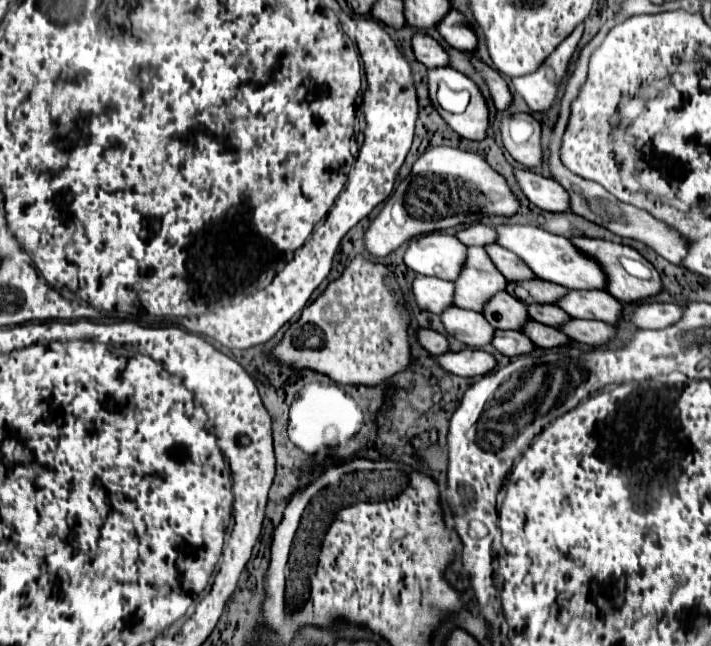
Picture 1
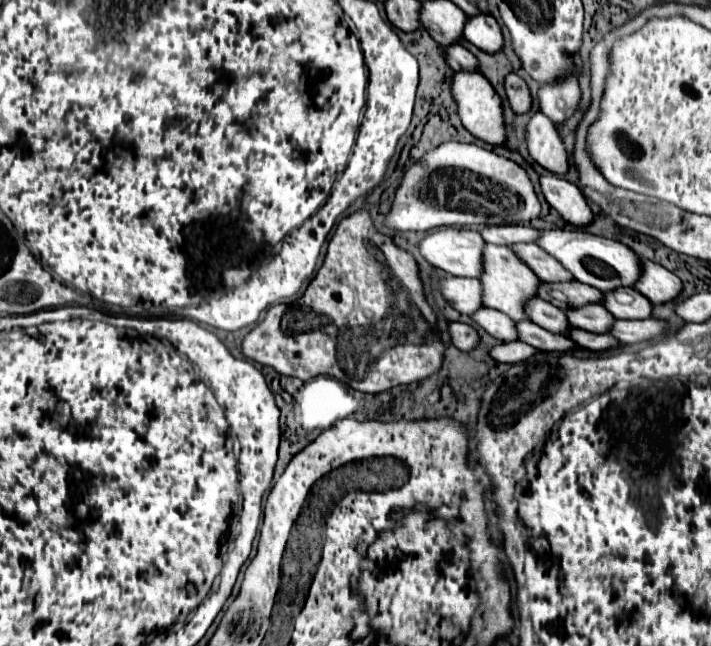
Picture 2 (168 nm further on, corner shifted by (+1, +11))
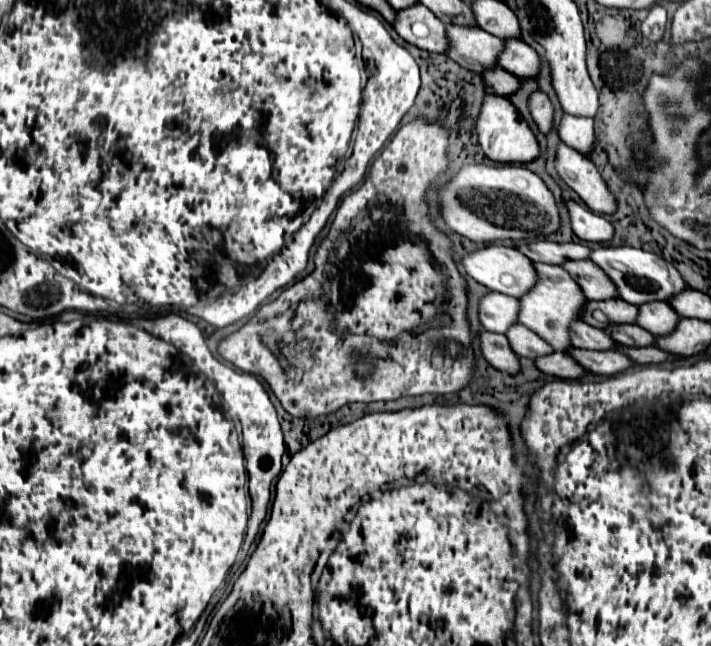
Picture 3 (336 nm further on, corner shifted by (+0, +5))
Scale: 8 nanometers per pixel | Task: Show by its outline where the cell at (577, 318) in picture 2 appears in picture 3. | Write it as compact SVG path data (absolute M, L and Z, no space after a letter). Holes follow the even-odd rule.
M609 325L609 335L623 347L653 347L655 337L639 325Z

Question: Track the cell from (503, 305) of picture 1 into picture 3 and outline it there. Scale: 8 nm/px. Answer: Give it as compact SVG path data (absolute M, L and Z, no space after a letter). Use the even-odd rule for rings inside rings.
M583 321L573 323L571 343L577 349L591 349L591 351L609 351L609 349L617 347L615 339L607 331L591 327L591 325L583 323Z

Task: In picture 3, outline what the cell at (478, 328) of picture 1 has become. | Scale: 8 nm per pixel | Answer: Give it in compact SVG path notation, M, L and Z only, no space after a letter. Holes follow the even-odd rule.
M521 323L513 325L509 331L507 331L507 339L513 347L513 351L519 355L519 357L527 357L527 359L537 359L541 355L551 355L555 349L545 343L539 335L535 335L531 329L523 327Z

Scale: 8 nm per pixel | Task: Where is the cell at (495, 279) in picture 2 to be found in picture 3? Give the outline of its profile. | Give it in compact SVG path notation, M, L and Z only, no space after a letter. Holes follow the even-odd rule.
M537 263L535 267L539 273L539 283L533 287L533 291L529 291L529 295L523 295L519 299L521 301L519 321L525 327L533 329L537 335L541 335L549 345L553 345L555 351L567 351L571 347L571 337L569 337L571 323L581 319L581 311L589 303L589 299L583 295L575 277L569 275L563 267L545 265L545 263Z

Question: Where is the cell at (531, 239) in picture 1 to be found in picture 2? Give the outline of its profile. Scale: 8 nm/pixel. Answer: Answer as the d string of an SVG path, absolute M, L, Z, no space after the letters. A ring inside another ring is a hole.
M542 229L536 239L536 245L548 255L552 255L566 271L570 271L576 281L592 285L600 291L630 287L630 283L636 281L638 255L620 241L598 237L584 229Z

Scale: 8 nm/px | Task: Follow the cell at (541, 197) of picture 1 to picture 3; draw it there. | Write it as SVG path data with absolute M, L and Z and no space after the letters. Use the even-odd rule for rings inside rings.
M573 199L567 201L567 207L571 213L573 231L579 239L583 239L587 243L609 243L613 239L615 229L603 215L597 215L589 209L583 209Z

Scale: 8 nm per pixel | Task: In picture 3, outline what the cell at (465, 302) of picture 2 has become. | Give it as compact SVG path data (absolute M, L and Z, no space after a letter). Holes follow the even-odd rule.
M487 293L479 305L479 317L487 331L507 333L509 327L519 323L519 299L503 293Z

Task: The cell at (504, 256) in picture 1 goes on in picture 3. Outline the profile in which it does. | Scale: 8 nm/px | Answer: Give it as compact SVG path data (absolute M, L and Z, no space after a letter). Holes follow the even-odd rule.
M569 261L567 271L581 283L581 289L591 301L605 301L605 299L619 299L615 283L609 275L593 261Z

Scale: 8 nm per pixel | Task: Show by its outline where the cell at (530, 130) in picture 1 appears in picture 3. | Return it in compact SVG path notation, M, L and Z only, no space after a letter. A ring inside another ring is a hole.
M559 143L555 167L561 179L587 203L591 211L603 215L613 215L617 211L617 197L609 191L591 159L573 151L569 145Z

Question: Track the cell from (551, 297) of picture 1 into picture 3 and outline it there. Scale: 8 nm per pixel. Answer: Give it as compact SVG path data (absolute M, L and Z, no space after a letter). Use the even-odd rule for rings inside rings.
M609 299L609 301L591 301L587 309L603 311L611 323L635 323L639 315L639 307L625 303L623 299Z

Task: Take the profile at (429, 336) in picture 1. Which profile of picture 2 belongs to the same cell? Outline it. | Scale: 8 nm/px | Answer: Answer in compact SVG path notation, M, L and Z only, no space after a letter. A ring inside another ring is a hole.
M450 323L448 333L450 333L452 345L458 347L460 351L468 351L468 349L476 347L476 343L478 343L478 333L466 323Z

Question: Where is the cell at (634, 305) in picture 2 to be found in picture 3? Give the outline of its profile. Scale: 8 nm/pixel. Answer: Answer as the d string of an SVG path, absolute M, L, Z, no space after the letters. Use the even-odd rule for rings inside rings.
M655 301L655 303L645 303L639 307L637 325L645 327L653 335L669 335L675 331L679 319L681 317L669 303Z

